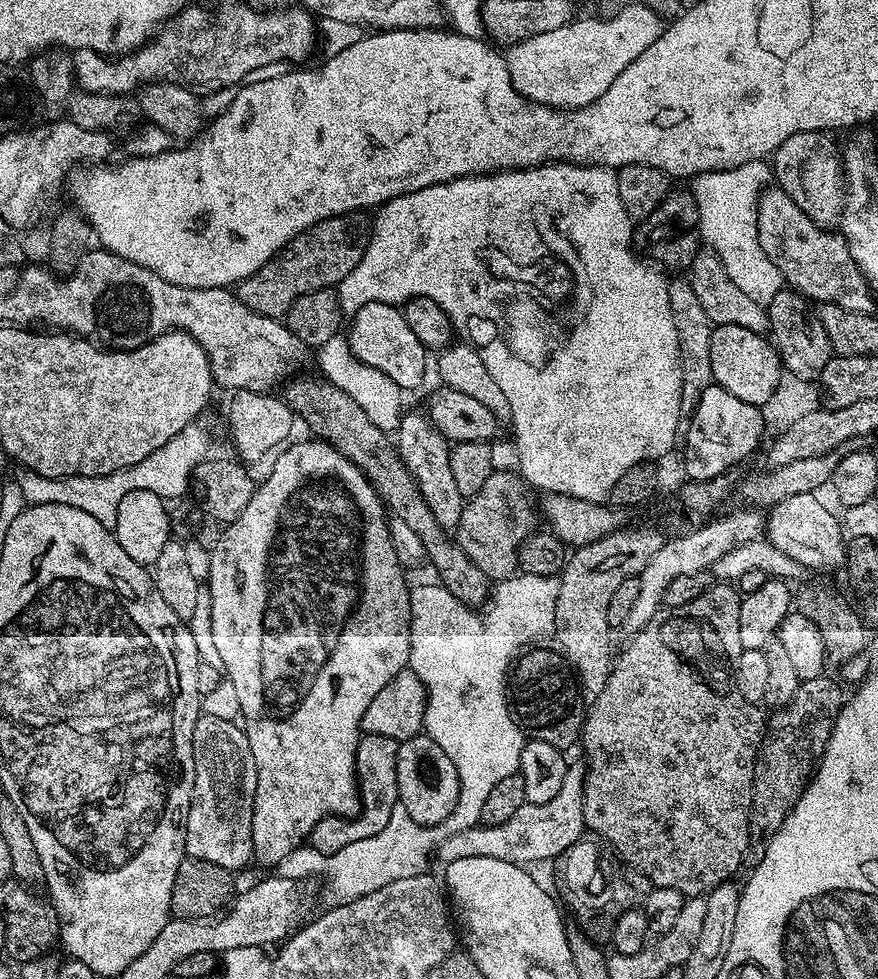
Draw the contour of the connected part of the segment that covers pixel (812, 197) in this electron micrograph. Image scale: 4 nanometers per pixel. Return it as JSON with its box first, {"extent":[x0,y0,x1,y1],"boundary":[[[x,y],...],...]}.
{"extent":[770,132,846,229],"boundary":[[[827,132],[794,134],[794,138],[786,138],[786,142],[782,142],[782,146],[778,146],[778,150],[772,153],[770,157],[772,172],[776,175],[775,183],[783,192],[790,194],[790,198],[794,198],[795,204],[798,205],[798,210],[802,210],[802,214],[806,214],[806,218],[813,220],[818,227],[827,229],[839,225],[840,215],[844,213],[846,199],[842,152],[838,144],[836,148],[836,144],[832,139],[833,137]]]}

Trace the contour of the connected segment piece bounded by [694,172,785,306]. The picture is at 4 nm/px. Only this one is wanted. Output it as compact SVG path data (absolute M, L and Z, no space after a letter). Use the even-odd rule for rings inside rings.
M704 172L695 177L694 191L698 202L698 218L700 219L700 235L703 243L716 253L722 266L726 266L726 274L750 298L756 298L759 304L767 306L785 287L784 275L773 264L766 261L766 250L762 250L762 242L758 242L758 202L759 195L753 194L748 200L748 216L735 212L730 205L724 204L723 179L714 178L713 173ZM744 256L757 256L760 264L744 264Z

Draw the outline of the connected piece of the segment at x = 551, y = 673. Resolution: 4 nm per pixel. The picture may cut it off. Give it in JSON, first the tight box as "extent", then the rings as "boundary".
{"extent":[506,646,584,750],"boundary":[[[540,646],[521,651],[510,669],[506,694],[510,699],[512,716],[527,737],[550,742],[550,746],[568,750],[582,736],[584,708],[579,681],[563,652],[555,647],[536,647]]]}

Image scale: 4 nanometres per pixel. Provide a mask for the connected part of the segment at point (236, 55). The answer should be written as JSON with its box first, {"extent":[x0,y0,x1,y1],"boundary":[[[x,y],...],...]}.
{"extent":[71,2,318,98],"boundary":[[[240,2],[240,5],[228,4],[225,8],[218,9],[215,16],[208,8],[191,4],[181,8],[155,33],[154,42],[137,48],[135,52],[119,58],[109,58],[94,50],[75,49],[71,53],[75,83],[85,92],[105,92],[111,96],[135,93],[141,86],[154,81],[180,83],[183,87],[194,89],[196,96],[202,98],[212,95],[218,89],[231,88],[247,81],[256,74],[251,72],[256,72],[259,68],[268,68],[283,60],[304,60],[311,54],[312,47],[315,44],[317,47],[318,44],[318,24],[313,13],[306,8],[281,6],[275,10],[257,10]]]}

